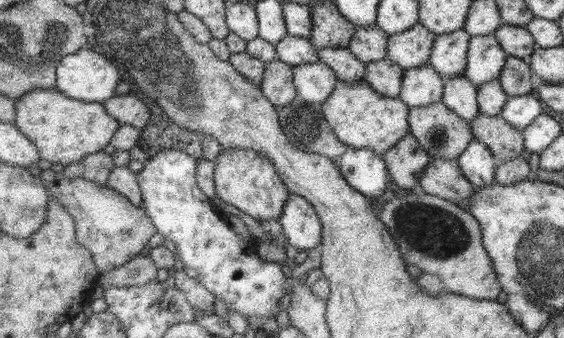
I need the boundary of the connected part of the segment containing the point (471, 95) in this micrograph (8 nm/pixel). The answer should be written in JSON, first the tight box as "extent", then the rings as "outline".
{"extent":[443,74,480,124],"outline":[[[464,74],[445,79],[444,82],[443,104],[463,118],[465,122],[471,124],[473,118],[480,113],[477,87]]]}

